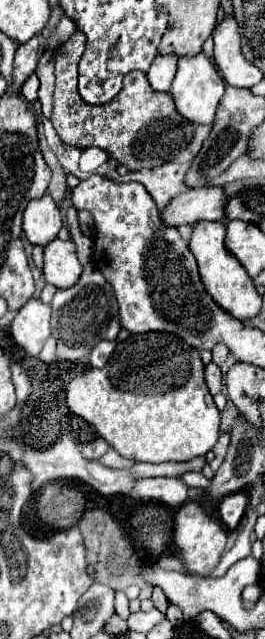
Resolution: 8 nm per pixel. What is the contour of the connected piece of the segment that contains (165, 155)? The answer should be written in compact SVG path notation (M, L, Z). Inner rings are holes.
M76 32L56 50L56 90L50 122L54 124L62 142L78 148L104 148L128 170L154 168L174 160L182 150L190 146L194 124L182 118L174 106L174 98L168 92L152 90L144 72L128 72L124 76L124 88L118 92L118 96L102 106L92 106L82 100L78 94L78 62L86 48L84 38L86 36L82 36L82 32Z

